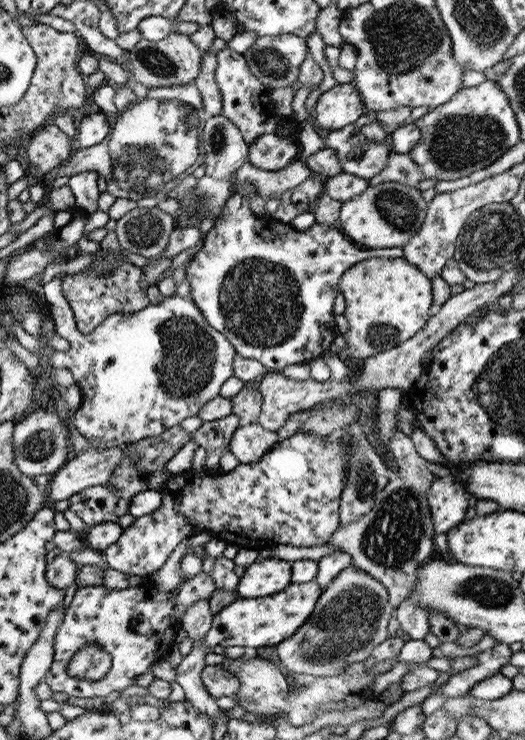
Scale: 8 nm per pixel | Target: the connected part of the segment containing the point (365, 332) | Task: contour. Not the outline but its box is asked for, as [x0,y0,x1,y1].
[327,256,433,362]

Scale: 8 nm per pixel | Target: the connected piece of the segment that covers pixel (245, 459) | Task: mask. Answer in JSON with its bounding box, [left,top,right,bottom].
[229,423,278,468]

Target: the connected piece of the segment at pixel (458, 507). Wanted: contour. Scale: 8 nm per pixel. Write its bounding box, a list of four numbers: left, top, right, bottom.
[426,476,470,534]

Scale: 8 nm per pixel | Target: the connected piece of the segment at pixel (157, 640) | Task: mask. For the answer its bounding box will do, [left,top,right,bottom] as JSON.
[43,571,216,698]

